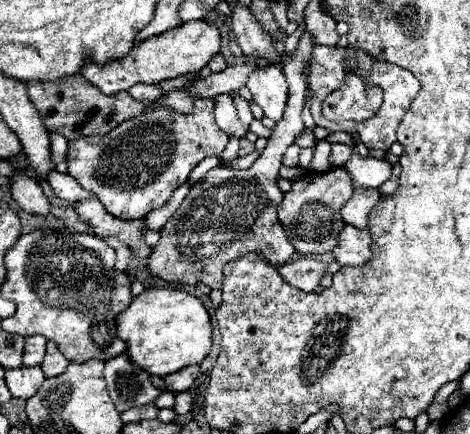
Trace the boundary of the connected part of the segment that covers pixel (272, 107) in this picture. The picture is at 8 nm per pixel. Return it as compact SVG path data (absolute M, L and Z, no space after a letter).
M268 65L256 69L246 87L250 89L254 101L262 107L264 115L272 121L280 121L288 101L288 83L282 65Z

